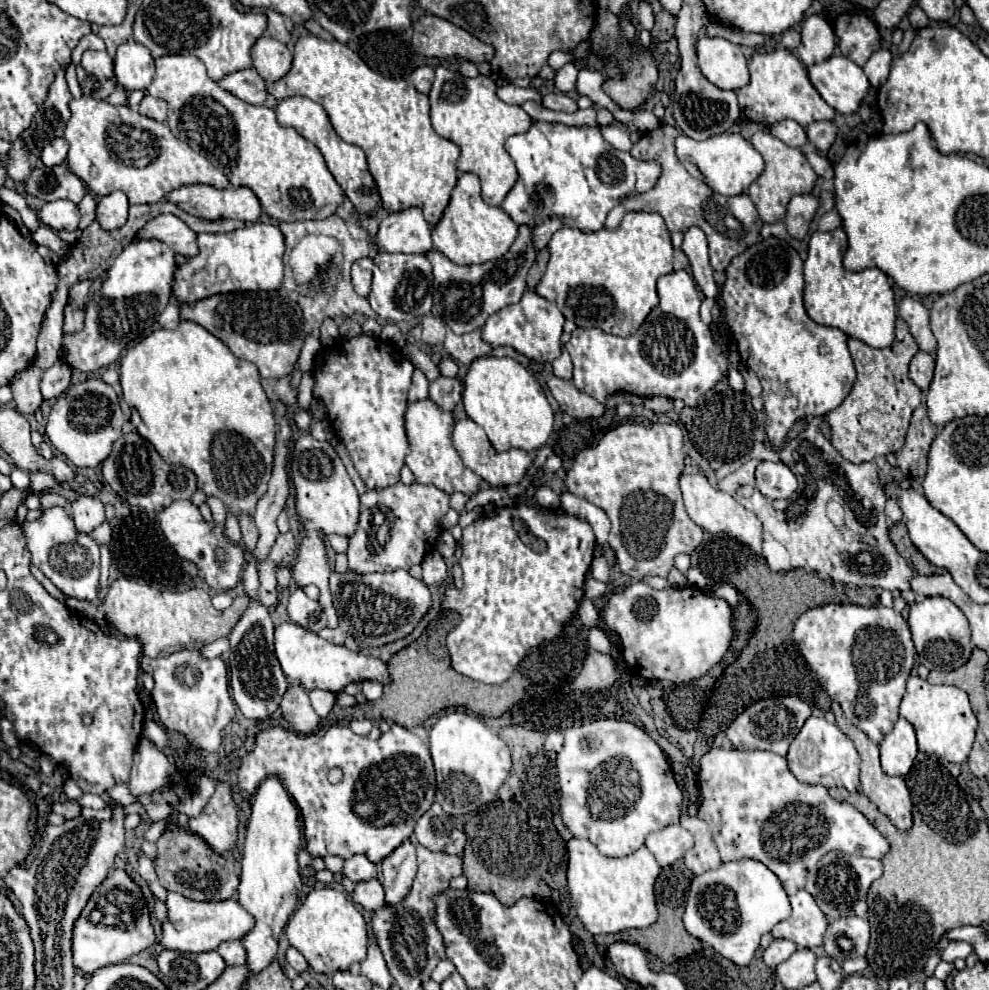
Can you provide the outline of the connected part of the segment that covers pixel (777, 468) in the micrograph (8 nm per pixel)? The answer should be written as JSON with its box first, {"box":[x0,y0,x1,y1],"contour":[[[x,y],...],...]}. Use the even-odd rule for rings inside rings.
{"box":[756,462,796,500],"contour":[[[760,462],[756,468],[756,488],[770,500],[790,498],[796,492],[796,476],[782,462]]]}

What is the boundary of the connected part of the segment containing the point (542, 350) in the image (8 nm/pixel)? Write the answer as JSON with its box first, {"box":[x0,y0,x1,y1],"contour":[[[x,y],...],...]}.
{"box":[482,290,564,362],"contour":[[[526,290],[518,304],[510,304],[486,320],[486,324],[482,326],[482,338],[492,348],[510,346],[510,348],[522,352],[524,356],[528,356],[530,360],[552,362],[562,352],[562,342],[560,342],[562,326],[564,326],[564,316],[558,310],[558,306],[554,306],[554,302],[538,296],[536,292]]]}

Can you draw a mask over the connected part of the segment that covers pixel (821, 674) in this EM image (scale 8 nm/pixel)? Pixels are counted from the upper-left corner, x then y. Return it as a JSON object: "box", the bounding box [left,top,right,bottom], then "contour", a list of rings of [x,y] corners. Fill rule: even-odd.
{"box":[794,604,916,742],"contour":[[[824,604],[806,610],[794,626],[794,642],[810,668],[818,674],[818,682],[826,688],[832,700],[840,702],[846,718],[868,734],[870,740],[880,742],[898,720],[898,706],[904,694],[906,678],[910,676],[916,648],[912,644],[906,620],[892,608],[881,604],[865,607],[852,604]]]}

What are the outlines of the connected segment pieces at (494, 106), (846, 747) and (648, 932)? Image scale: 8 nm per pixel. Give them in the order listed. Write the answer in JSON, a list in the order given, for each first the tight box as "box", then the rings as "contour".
[{"box":[430,66,532,206],"contour":[[[444,66],[436,68],[436,78],[430,90],[430,106],[436,134],[458,144],[462,150],[458,170],[476,174],[482,182],[484,202],[500,206],[518,180],[514,162],[504,150],[504,142],[514,134],[524,134],[530,128],[532,118],[520,106],[510,106],[498,100],[496,82],[490,76],[480,74],[476,78],[466,78]]]},{"box":[788,714,860,792],"contour":[[[814,714],[804,722],[802,730],[794,738],[794,742],[790,744],[788,762],[790,762],[788,766],[790,766],[792,774],[800,782],[822,784],[826,788],[844,786],[846,790],[852,790],[852,792],[858,788],[860,758],[854,748],[854,742],[850,742],[850,738],[846,734],[842,734],[842,730],[838,730],[836,724],[826,722],[824,716]]]},{"box":[594,860,702,962],"contour":[[[680,860],[672,866],[666,866],[662,868],[658,880],[656,880],[656,904],[658,904],[658,920],[648,926],[648,928],[640,928],[640,930],[624,930],[624,932],[618,932],[618,934],[608,934],[608,936],[594,936],[596,944],[612,944],[612,942],[618,942],[618,940],[624,940],[624,942],[632,942],[632,944],[638,944],[642,950],[648,950],[652,954],[656,954],[662,962],[676,962],[692,952],[700,952],[702,950],[702,944],[698,938],[690,936],[682,924],[682,914],[684,914],[684,898],[686,898],[686,892],[690,888],[690,882],[692,882],[694,874],[686,868],[686,864]]]}]

